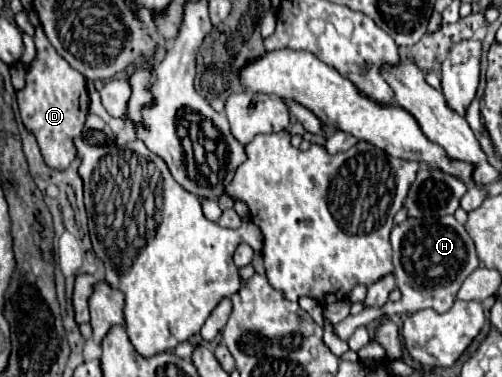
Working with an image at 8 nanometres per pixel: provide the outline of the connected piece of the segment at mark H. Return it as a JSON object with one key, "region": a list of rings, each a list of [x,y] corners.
{"region":[[[446,215],[436,223],[426,223],[424,219],[408,217],[404,223],[394,225],[390,233],[392,249],[394,249],[394,277],[402,299],[398,303],[390,303],[380,311],[364,309],[358,315],[348,315],[344,321],[334,325],[334,333],[348,341],[350,335],[358,327],[370,325],[370,321],[378,319],[380,315],[394,315],[394,313],[416,313],[420,309],[434,309],[436,313],[444,313],[452,307],[456,291],[460,283],[478,267],[478,257],[470,235],[466,233],[464,225],[460,225],[454,215]]]}

